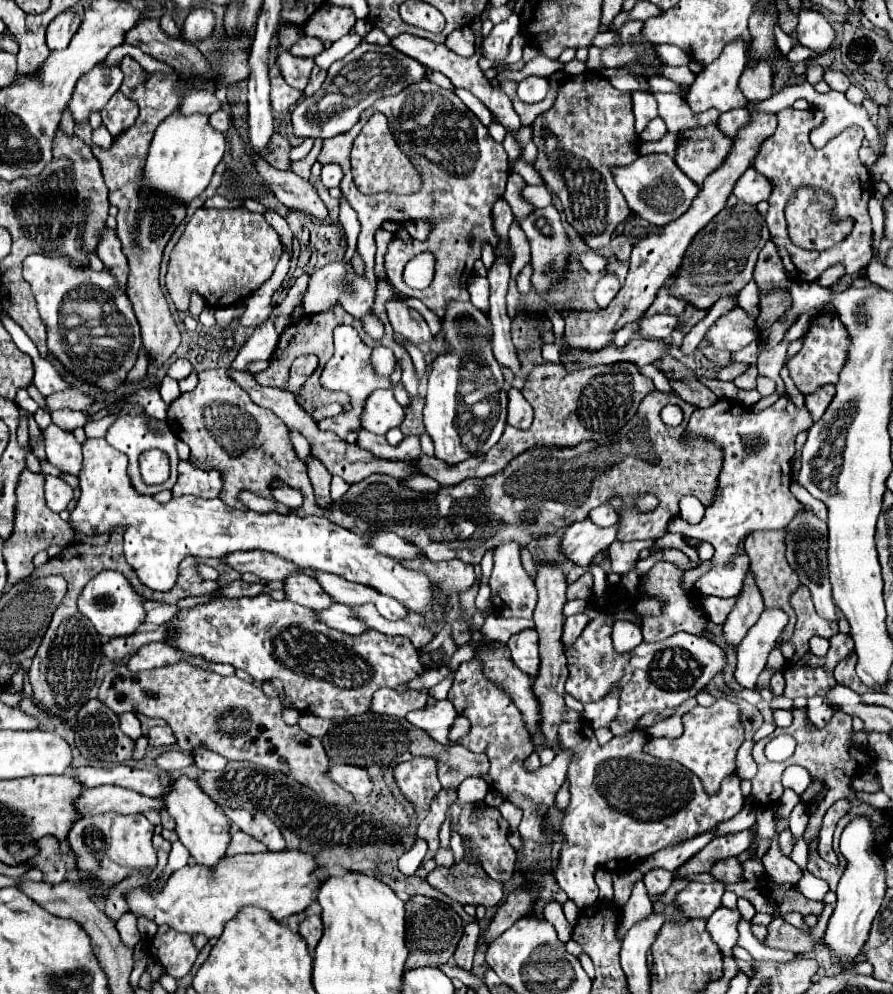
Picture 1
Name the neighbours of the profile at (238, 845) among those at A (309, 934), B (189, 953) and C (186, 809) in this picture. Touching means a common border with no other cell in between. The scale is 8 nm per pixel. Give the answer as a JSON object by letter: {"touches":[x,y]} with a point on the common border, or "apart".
{"A":"apart","B":"apart","C":{"touches":[228,845]}}

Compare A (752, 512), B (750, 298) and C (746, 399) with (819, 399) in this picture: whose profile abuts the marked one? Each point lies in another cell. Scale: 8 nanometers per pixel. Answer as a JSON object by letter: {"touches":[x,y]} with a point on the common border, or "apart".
{"A":{"touches":[809,412]},"B":"apart","C":"apart"}

